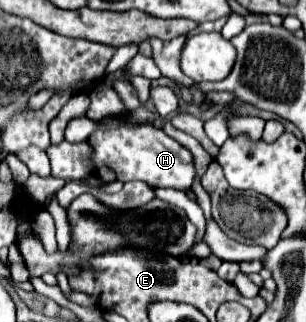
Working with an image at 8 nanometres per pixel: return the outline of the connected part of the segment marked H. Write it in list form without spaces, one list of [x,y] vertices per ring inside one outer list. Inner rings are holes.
[[[153,122],[143,124],[121,124],[109,130],[95,130],[87,142],[91,144],[91,166],[93,174],[103,182],[127,182],[143,180],[153,188],[177,188],[193,190],[195,184],[195,166],[193,154],[181,146],[177,140],[169,138],[163,130],[155,128]]]

